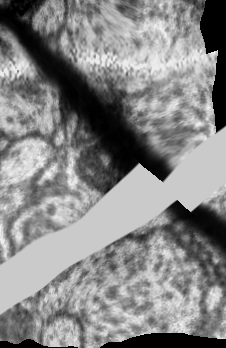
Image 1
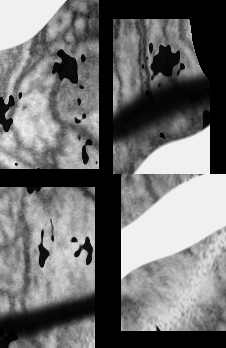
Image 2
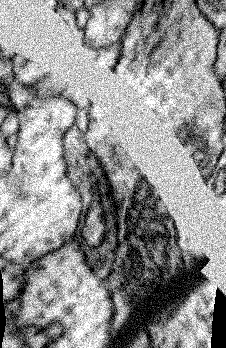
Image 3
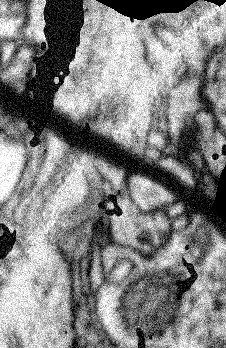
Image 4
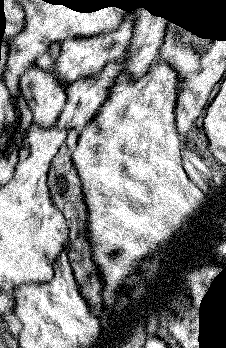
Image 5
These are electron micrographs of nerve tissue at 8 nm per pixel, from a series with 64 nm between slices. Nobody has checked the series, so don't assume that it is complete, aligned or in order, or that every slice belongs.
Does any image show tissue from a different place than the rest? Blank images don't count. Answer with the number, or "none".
1

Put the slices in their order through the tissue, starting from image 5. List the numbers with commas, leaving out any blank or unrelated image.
5, 2, 3, 4

